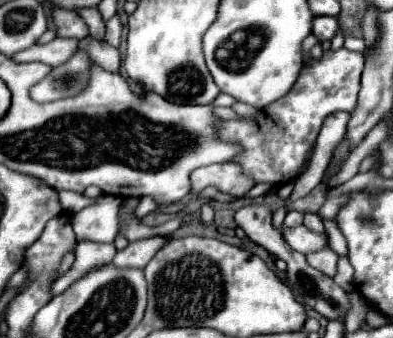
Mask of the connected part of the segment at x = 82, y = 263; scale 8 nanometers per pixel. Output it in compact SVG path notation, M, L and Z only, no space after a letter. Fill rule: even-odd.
M79 241L75 247L75 263L73 267L59 277L53 287L51 287L51 295L59 295L63 293L75 279L79 279L81 275L85 275L89 269L111 263L111 259L115 257L115 245L113 243L97 243L97 241Z

